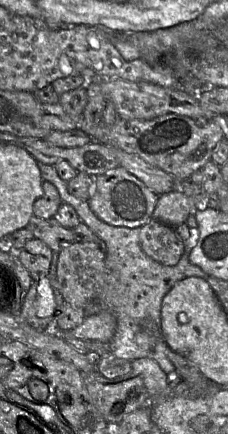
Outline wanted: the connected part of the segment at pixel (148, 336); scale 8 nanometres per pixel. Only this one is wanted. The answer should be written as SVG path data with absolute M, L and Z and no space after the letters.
M38 162L38 168L43 181L52 183L57 188L62 202L71 205L80 220L106 244L106 267L107 272L114 276L114 290L108 291L105 303L112 309L117 320L116 332L108 343L110 352L128 361L151 358L157 342L162 338L161 311L165 295L177 282L187 277L200 277L207 280L208 274L189 260L190 252L199 237L198 228L190 229L179 262L175 266L163 265L142 250L140 228L118 227L103 222L91 211L87 200L81 200L68 192L67 182L58 176L55 165Z

